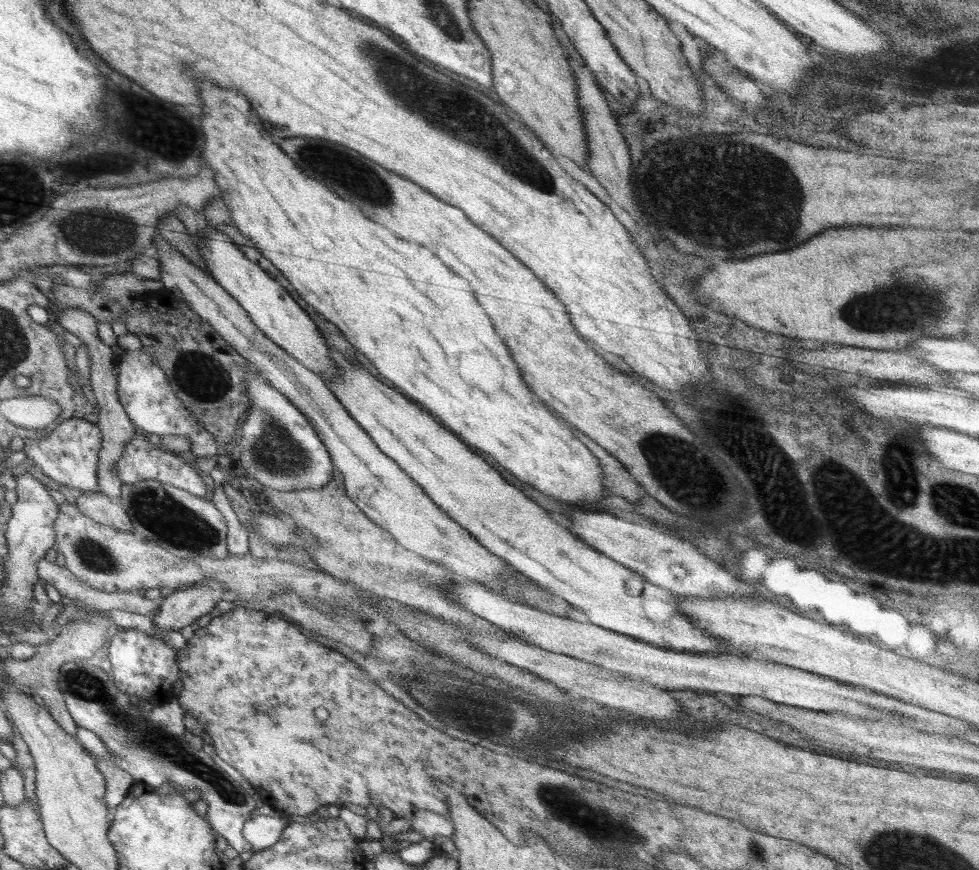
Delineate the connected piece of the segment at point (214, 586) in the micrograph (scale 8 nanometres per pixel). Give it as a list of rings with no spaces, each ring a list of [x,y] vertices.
[[[202,581],[202,583],[186,587],[186,589],[174,590],[166,592],[164,599],[159,601],[158,612],[152,618],[152,622],[156,628],[156,633],[152,636],[156,639],[161,638],[161,632],[177,630],[180,631],[184,626],[191,625],[201,616],[208,614],[216,607],[218,602],[222,601],[222,594],[226,592],[226,588],[222,587],[222,583],[218,581]]]

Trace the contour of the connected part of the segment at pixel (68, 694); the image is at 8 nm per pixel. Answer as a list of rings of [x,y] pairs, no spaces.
[[[72,661],[64,669],[63,695],[66,708],[79,727],[91,730],[110,752],[112,760],[134,778],[150,789],[172,781],[182,793],[186,790],[200,790],[200,799],[206,800],[206,819],[220,836],[240,854],[253,850],[244,835],[244,824],[256,807],[256,800],[232,776],[214,763],[212,757],[203,754],[188,743],[184,724],[184,711],[174,698],[172,701],[154,707],[143,716],[141,704],[130,703],[114,679],[108,676],[97,663],[86,664]]]

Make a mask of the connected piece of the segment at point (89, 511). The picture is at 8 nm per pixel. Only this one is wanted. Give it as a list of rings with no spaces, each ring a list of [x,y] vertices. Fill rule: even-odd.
[[[82,491],[74,503],[79,510],[95,521],[124,530],[124,532],[134,531],[128,513],[120,506],[118,501],[104,496],[101,492]]]

